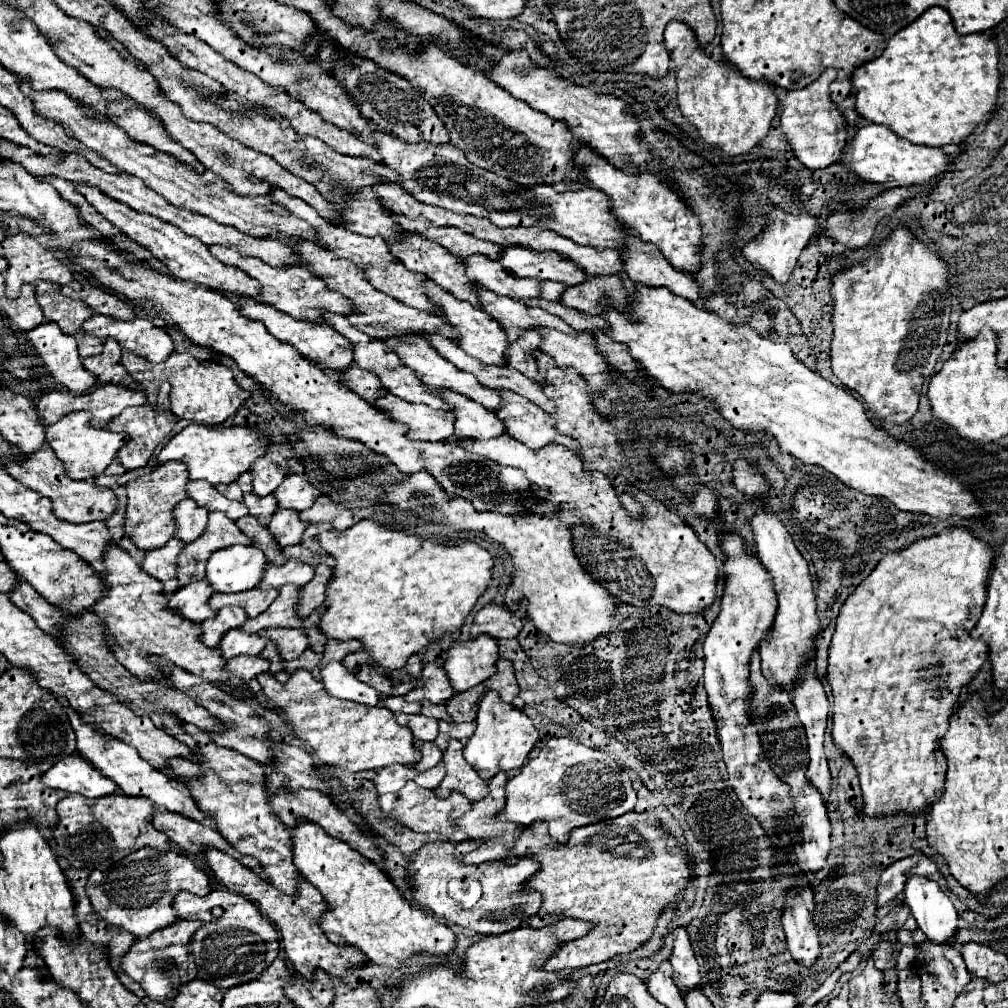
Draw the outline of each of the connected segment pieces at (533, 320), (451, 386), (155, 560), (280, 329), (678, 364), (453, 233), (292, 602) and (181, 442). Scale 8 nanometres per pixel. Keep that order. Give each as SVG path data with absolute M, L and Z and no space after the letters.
M477 290L481 308L491 314L503 328L507 328L509 340L517 340L523 330L533 330L533 328L555 328L559 332L567 334L577 334L571 326L567 326L561 318L545 312L543 308L527 308L519 300L509 300L505 296L493 296L489 290Z
M409 340L409 344L401 344L401 348L395 348L395 352L405 366L413 368L413 372L417 372L417 376L421 376L423 384L435 386L435 388L447 388L447 390L453 390L457 394L463 394L463 396L479 402L481 406L485 406L491 412L499 410L503 398L497 390L489 390L489 388L481 386L473 374L467 374L467 372L461 372L459 368L453 368L453 364L449 360L445 360L443 356L439 356L439 352L435 352L435 348L427 340Z
M171 538L163 548L151 550L145 556L143 570L165 584L165 596L169 596L169 594L177 592L177 588L181 588L181 584L177 580L177 558L179 558L183 546L185 546L183 540Z
M237 300L237 302L239 302L239 308L241 308L241 314L247 314L253 320L261 320L265 324L265 328L277 340L291 344L293 348L297 348L297 352L301 356L315 362L319 368L329 368L329 370L341 372L341 370L347 370L347 368L353 366L353 342L343 338L331 326L317 326L317 324L309 324L309 322L303 322L303 320L295 320L289 314L279 312L269 304L253 304L253 300Z
M641 284L637 286L637 300L629 300L629 312L631 312L631 316L639 316L637 322L631 322L631 318L629 318L625 312L619 312L619 310L611 308L611 306L607 304L607 300L601 302L601 308L603 308L603 318L609 322L607 336L609 336L611 340L619 342L619 344L625 344L625 346L629 348L631 356L643 364L645 372L647 372L651 378L655 378L655 380L659 382L659 386L667 388L669 392L697 392L703 400L713 400L713 402L717 400L717 410L721 412L721 416L723 416L729 424L733 424L733 428L743 430L743 432L765 432L765 434L773 436L773 438L779 442L781 452L791 454L793 458L801 460L801 464L817 464L817 466L823 466L827 472L831 472L833 476L837 476L845 486L849 486L849 488L853 488L853 490L859 490L859 492L863 492L863 494L869 494L869 496L885 496L889 502L893 502L893 506L897 506L897 508L903 510L903 512L911 512L911 514L929 514L929 516L935 516L935 518L939 518L939 520L945 520L945 518L951 518L951 516L961 516L961 518L967 518L967 520L979 520L979 518L983 518L983 516L989 514L989 512L985 512L985 508L981 508L981 504L975 500L973 492L971 492L965 484L961 484L961 482L957 480L955 474L937 468L935 464L931 464L929 460L925 460L913 446L905 444L903 440L899 440L899 438L887 434L883 428L875 426L875 424L867 418L865 408L863 408L863 404L861 404L859 400L855 400L849 392L845 392L845 388L839 388L839 386L835 386L835 384L823 380L817 372L809 370L801 360L797 360L797 358L793 356L789 344L781 344L781 342L767 340L767 338L763 338L761 334L757 334L757 330L751 328L751 326L735 326L735 324L729 324L727 320L719 318L717 314L697 308L693 302L689 302L689 300L685 300L685 298L681 298L681 296L677 296L677 294L673 294L673 292L667 290L667 288L649 288L649 286L641 286Z
M397 214L397 220L401 220L401 224L407 232L419 232L423 238L427 236L429 240L437 240L439 246L447 248L455 256L483 254L491 260L497 260L501 250L503 250L499 244L489 244L489 242L475 240L475 236L469 236L469 234L457 230L457 228L439 228L439 226L433 226L425 220L421 220L421 218L411 220L403 214Z
M293 584L283 586L279 598L271 604L271 608L265 610L261 616L247 620L247 624L243 624L243 630L255 634L263 628L299 628L301 624L297 624L297 620L301 622L301 618L295 614L299 592L301 586L293 586Z
M189 424L175 434L169 444L159 452L159 464L167 460L181 460L189 466L189 480L209 480L211 484L231 484L243 472L249 472L253 462L267 452L271 436L265 430L249 426L217 426L209 428L203 424Z

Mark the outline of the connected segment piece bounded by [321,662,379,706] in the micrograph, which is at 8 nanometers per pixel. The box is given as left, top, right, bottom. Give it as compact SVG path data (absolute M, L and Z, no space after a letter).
M331 662L323 666L321 674L323 674L323 684L329 696L335 696L341 700L353 700L353 702L367 704L367 706L379 704L379 692L373 686L357 680L343 666L343 662Z

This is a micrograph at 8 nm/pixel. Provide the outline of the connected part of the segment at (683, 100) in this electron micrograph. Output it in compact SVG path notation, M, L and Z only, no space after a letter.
M673 20L667 24L665 46L671 52L671 68L677 72L679 110L689 122L697 126L705 142L715 144L729 156L739 156L739 154L749 152L767 136L769 124L777 112L777 94L775 94L775 86L769 80L749 80L743 74L739 74L735 68L731 68L727 62L709 58L709 54L705 54L703 46L697 42L695 32L689 30L685 22L679 22L679 20Z

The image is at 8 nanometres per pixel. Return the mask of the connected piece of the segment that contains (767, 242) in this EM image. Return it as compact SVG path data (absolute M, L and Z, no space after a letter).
M779 208L771 210L769 212L769 224L765 226L763 234L757 236L753 242L749 242L745 248L743 248L743 256L755 264L755 266L761 266L775 282L779 284L785 284L785 280L789 280L795 264L797 264L797 258L801 254L801 250L807 246L807 242L811 240L815 228L817 228L817 218L815 216L809 216L809 214L787 214Z

